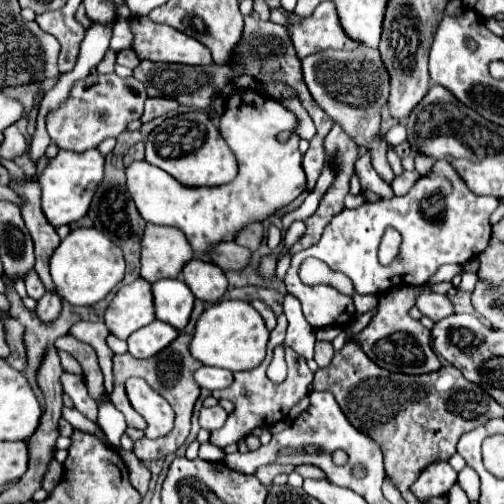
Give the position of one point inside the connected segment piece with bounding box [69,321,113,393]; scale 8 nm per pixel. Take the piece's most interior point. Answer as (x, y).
(95, 334)

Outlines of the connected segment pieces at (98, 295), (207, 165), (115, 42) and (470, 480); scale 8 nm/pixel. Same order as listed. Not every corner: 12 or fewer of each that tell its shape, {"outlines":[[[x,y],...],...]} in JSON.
{"outlines":[[[93,227],[51,257],[61,299],[95,305],[125,275],[123,251]],[[203,111],[165,119],[145,161],[189,187],[225,185],[237,159]],[[129,19],[113,25],[111,49],[131,49],[133,33]],[[471,467],[459,473],[457,483],[471,503],[479,499],[479,475]]]}

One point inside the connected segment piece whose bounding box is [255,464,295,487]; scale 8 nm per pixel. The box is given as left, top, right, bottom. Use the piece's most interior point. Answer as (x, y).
(266, 473)

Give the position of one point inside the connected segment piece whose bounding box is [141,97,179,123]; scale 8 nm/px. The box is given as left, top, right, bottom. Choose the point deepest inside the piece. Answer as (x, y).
(154, 108)

